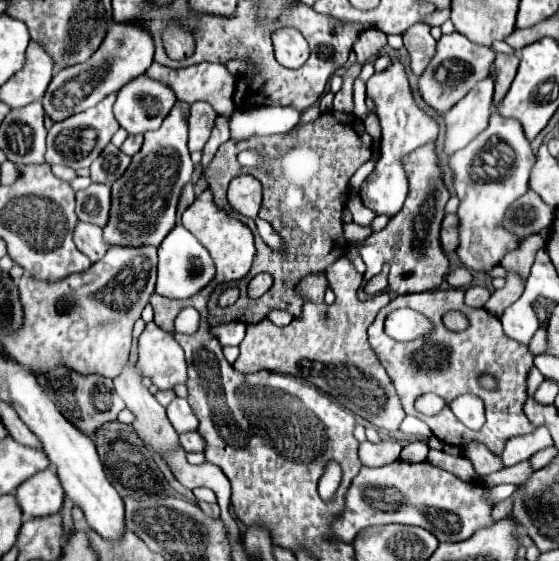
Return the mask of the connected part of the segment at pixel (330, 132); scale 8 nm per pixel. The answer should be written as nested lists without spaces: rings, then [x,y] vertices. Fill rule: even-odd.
[[[323,112],[315,122],[299,124],[291,132],[277,134],[277,136],[255,136],[247,140],[229,140],[225,142],[211,164],[203,170],[209,190],[213,192],[215,204],[233,216],[237,216],[243,224],[251,228],[255,234],[255,248],[257,258],[249,272],[249,276],[257,276],[261,272],[267,272],[273,276],[273,288],[267,292],[267,296],[261,296],[259,300],[251,300],[247,296],[247,284],[249,280],[239,280],[233,286],[239,288],[241,296],[235,304],[221,308],[215,300],[209,304],[209,324],[229,324],[231,320],[239,320],[243,324],[257,324],[267,318],[267,314],[273,308],[287,310],[293,318],[301,314],[301,308],[305,304],[303,296],[297,294],[297,284],[309,276],[309,274],[325,274],[325,270],[335,264],[349,248],[349,242],[343,234],[343,208],[347,204],[349,196],[349,180],[355,174],[355,170],[367,162],[373,154],[371,150],[371,136],[365,132],[361,118],[355,114],[343,114],[343,112]],[[247,148],[257,148],[261,152],[269,154],[269,166],[263,170],[257,168],[245,168],[237,162],[237,154]],[[241,174],[251,174],[263,184],[263,202],[259,210],[259,218],[267,220],[285,240],[285,250],[275,252],[257,234],[255,220],[241,216],[235,212],[227,202],[227,186],[233,178]]]

